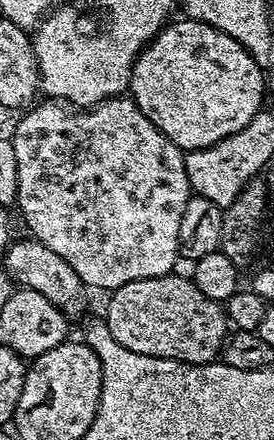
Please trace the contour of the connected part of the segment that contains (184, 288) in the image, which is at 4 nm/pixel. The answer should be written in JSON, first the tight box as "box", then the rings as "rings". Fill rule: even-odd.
{"box":[103,277,229,365],"rings":[[[152,277],[151,279],[135,279],[131,283],[123,283],[123,287],[112,290],[108,294],[109,306],[105,309],[103,320],[109,328],[109,334],[115,343],[123,343],[127,351],[135,351],[139,355],[151,355],[163,359],[175,359],[192,365],[211,365],[218,360],[224,340],[229,334],[228,317],[225,316],[222,304],[207,299],[193,281],[182,277]]]}

